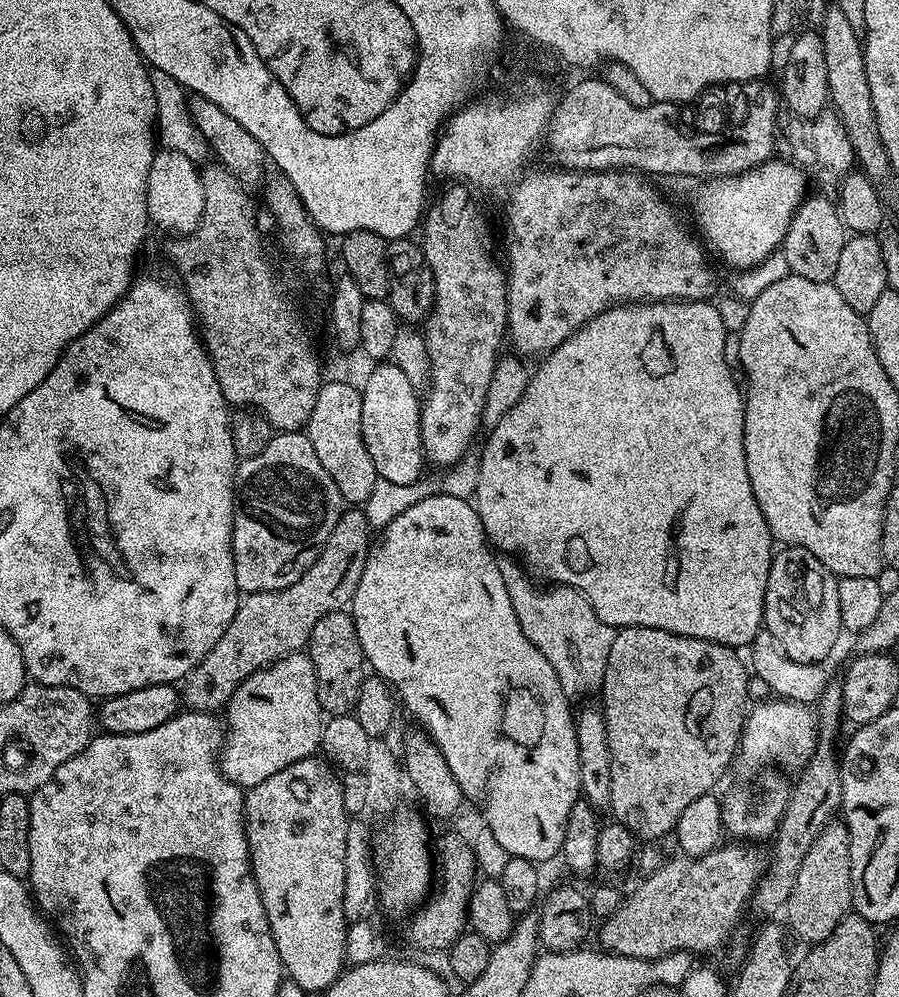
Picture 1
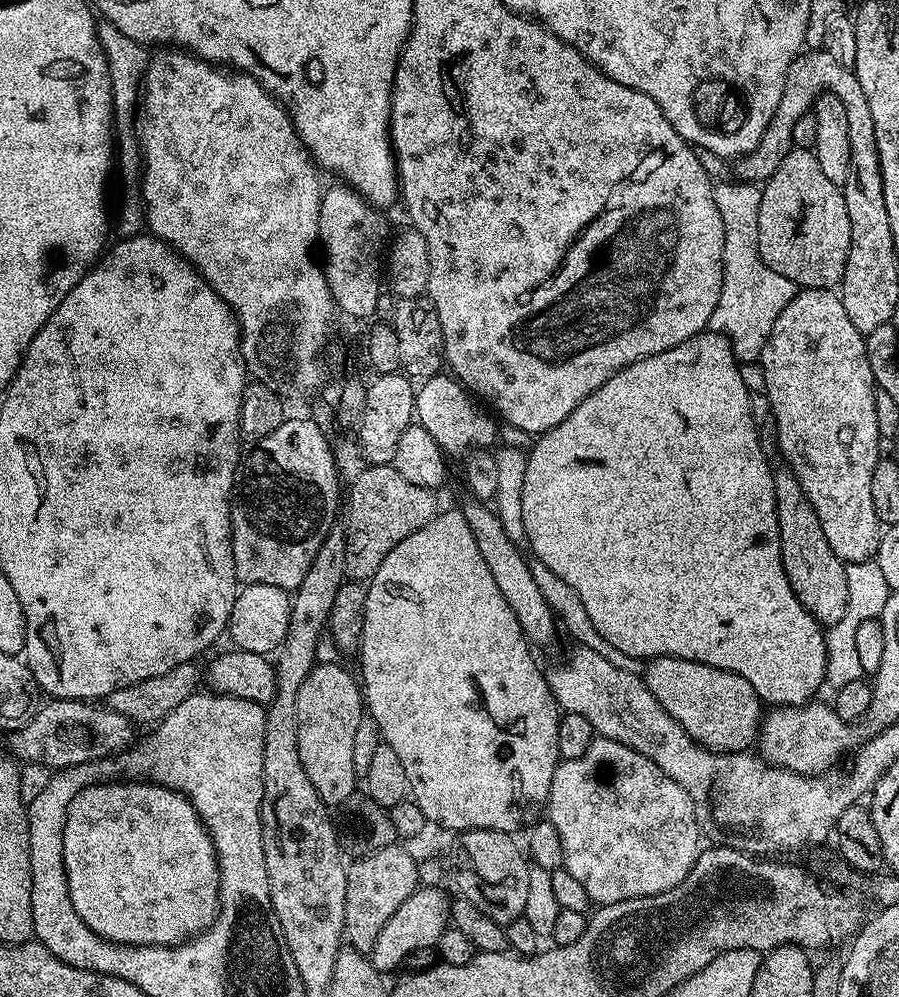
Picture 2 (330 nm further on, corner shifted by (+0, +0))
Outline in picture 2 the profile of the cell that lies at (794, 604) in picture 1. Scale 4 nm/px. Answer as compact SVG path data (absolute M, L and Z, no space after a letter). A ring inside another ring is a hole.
M787 466L775 469L774 498L780 531L780 557L790 586L815 620L824 626L834 625L842 614L846 614L848 605L846 565L838 559L834 550L830 550L830 542L826 542L826 534L822 534L822 522L818 522L818 514L814 514L814 506L810 498L806 498L802 482L798 482Z

